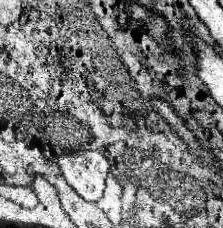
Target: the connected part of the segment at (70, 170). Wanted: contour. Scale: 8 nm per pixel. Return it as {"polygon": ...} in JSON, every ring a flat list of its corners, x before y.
{"polygon":[[79,151,65,153,57,159,67,183,85,199,99,201,105,189,105,175,109,173,109,163,99,151]]}

